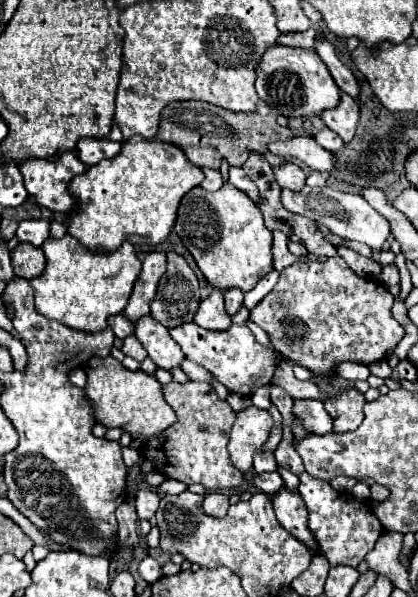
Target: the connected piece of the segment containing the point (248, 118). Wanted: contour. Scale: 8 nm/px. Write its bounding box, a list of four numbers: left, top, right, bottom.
[158,101,292,171]

